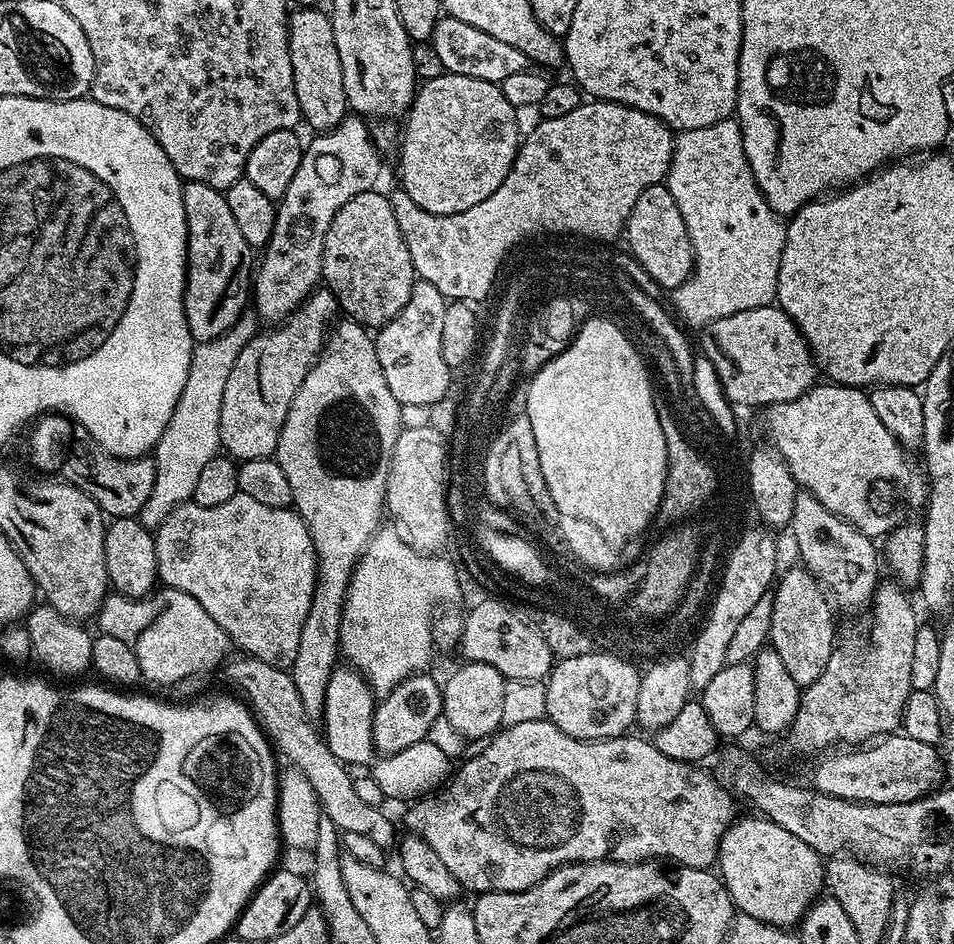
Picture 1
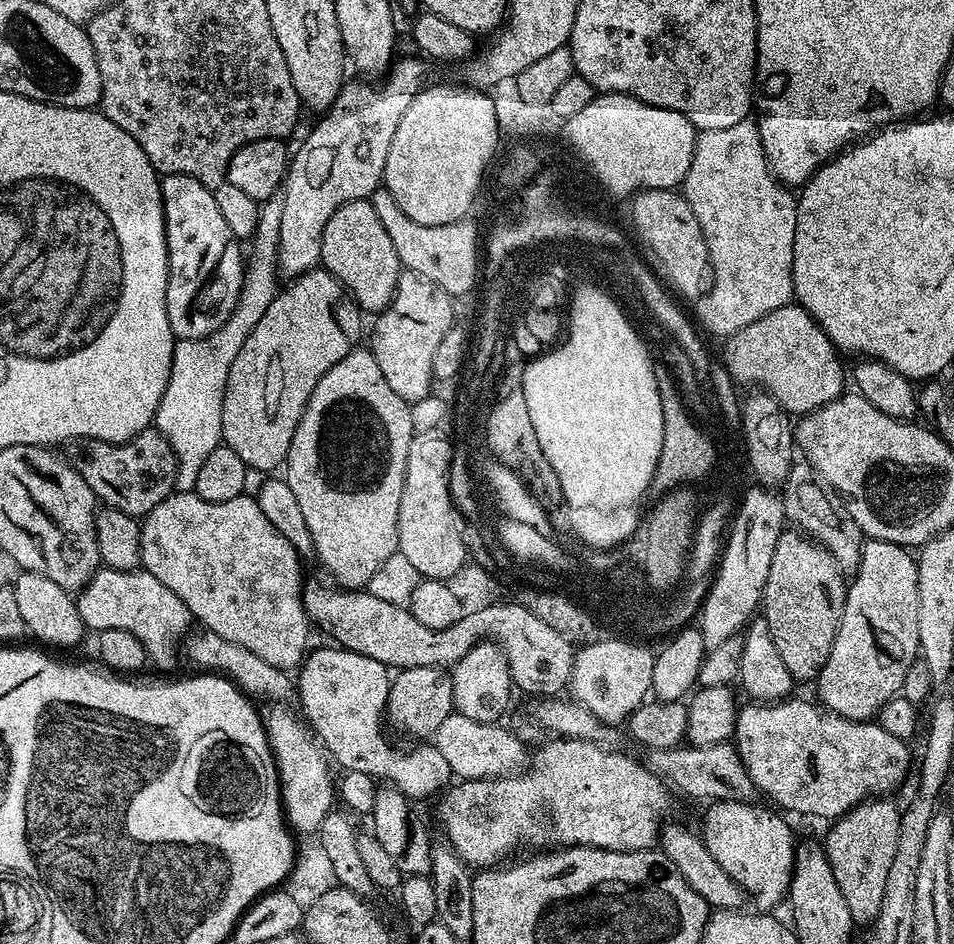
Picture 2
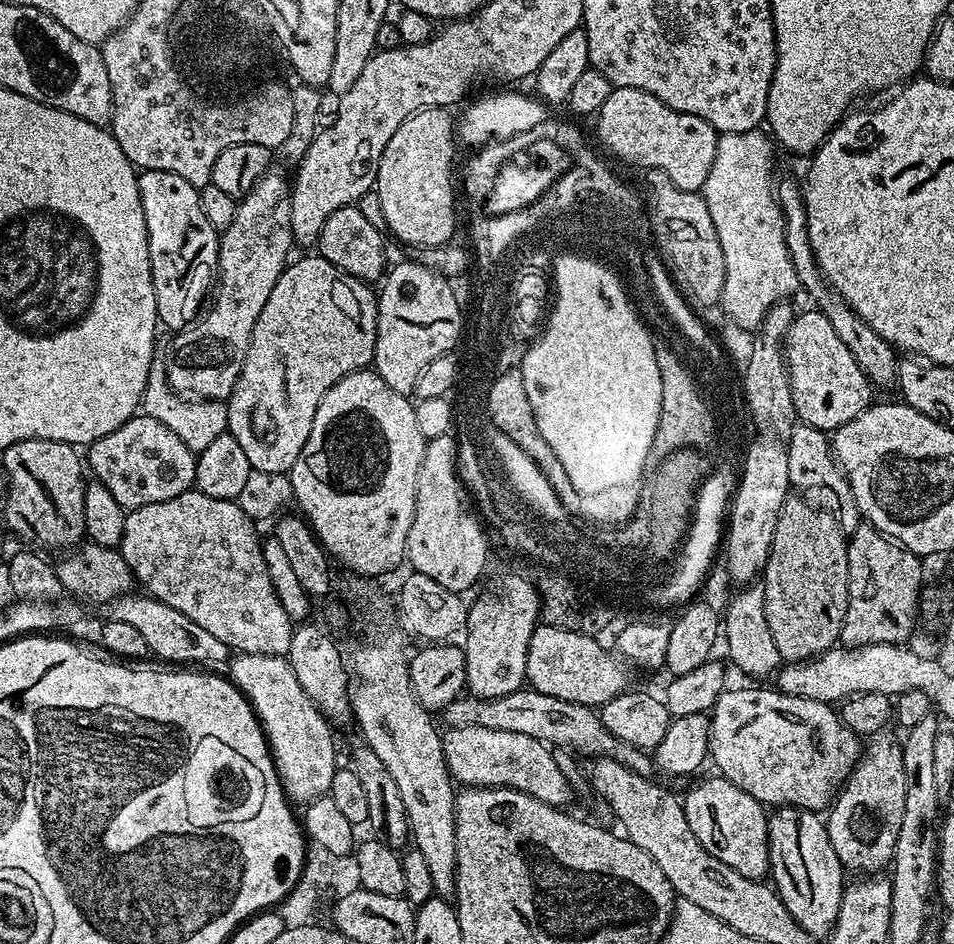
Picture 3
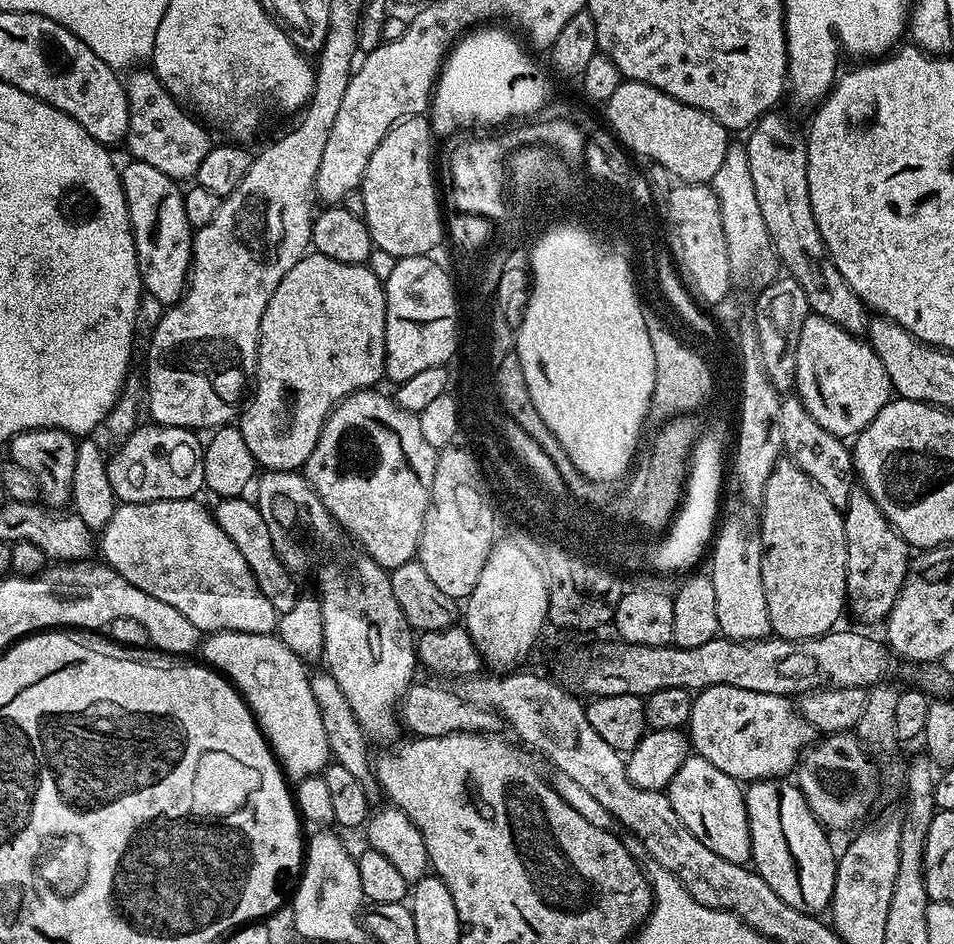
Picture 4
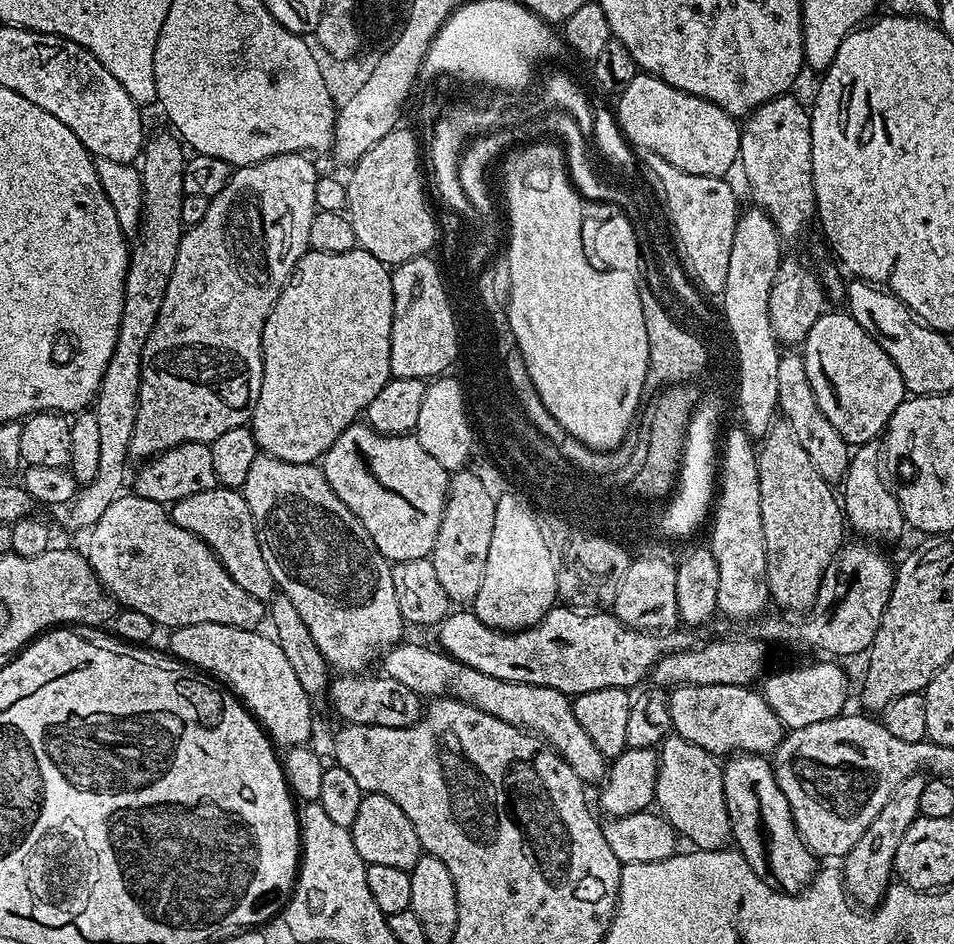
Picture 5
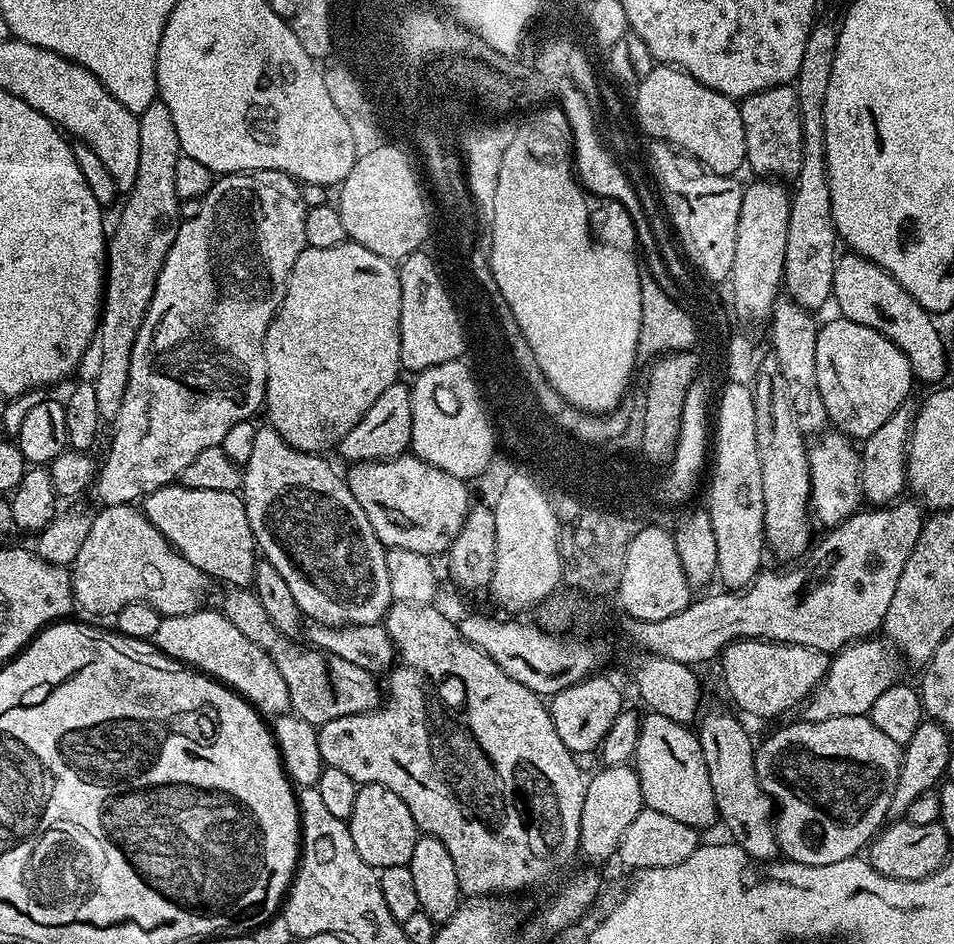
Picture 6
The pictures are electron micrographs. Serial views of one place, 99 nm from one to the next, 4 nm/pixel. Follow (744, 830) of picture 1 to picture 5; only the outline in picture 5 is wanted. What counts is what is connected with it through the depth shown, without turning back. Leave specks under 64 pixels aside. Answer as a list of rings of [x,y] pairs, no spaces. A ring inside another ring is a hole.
[[[669,734],[658,745],[658,778],[656,779],[655,807],[659,815],[672,824],[681,837],[689,840],[691,847],[696,850],[718,850],[729,843],[732,827],[726,810],[726,794],[722,786],[724,769],[717,757],[711,756],[702,746],[694,746],[686,742],[686,738]]]

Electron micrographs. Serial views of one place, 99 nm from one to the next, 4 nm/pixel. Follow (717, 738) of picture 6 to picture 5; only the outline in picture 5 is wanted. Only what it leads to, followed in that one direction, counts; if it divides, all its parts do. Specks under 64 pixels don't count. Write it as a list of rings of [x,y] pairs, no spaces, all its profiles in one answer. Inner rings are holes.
[[[736,754],[723,761],[722,786],[735,847],[750,862],[754,874],[773,889],[795,894],[812,881],[818,871],[817,857],[802,842],[786,794],[778,786],[772,765],[764,756]]]

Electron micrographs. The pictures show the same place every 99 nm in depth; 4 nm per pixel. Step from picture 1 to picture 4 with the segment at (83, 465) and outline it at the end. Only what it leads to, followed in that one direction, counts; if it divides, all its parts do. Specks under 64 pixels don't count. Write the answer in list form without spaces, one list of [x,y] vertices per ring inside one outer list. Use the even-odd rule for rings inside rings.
[[[139,425],[107,459],[107,477],[117,501],[145,504],[197,497],[204,488],[205,462],[203,443],[196,436],[197,433],[189,428]]]

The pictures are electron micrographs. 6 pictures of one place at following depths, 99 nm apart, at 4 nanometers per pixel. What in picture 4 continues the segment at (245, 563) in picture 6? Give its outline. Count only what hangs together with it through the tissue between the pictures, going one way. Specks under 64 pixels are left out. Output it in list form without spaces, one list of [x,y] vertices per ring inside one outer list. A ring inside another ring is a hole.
[[[224,498],[217,504],[220,505],[214,508],[214,515],[218,526],[222,526],[226,538],[230,538],[230,542],[238,546],[242,558],[246,558],[246,566],[250,566],[250,574],[254,574],[258,590],[266,594],[270,606],[274,606],[276,613],[291,610],[298,595],[296,584],[292,581],[293,573],[276,557],[276,551],[270,542],[270,530],[266,530],[266,521],[262,519],[262,514],[257,510],[255,503],[248,498]]]

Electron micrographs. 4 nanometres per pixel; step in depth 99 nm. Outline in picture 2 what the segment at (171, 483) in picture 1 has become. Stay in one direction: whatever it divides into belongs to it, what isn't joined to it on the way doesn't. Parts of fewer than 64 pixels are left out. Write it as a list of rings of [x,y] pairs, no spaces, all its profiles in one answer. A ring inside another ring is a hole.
[[[283,191],[270,194],[270,198],[260,204],[258,226],[250,241],[252,249],[247,249],[246,252],[244,289],[240,291],[240,297],[228,321],[217,332],[206,338],[201,340],[176,340],[173,343],[172,373],[168,379],[166,390],[158,402],[154,424],[161,435],[168,440],[173,448],[173,453],[176,455],[175,491],[190,492],[195,489],[198,482],[198,470],[202,470],[202,465],[205,464],[208,455],[222,443],[222,402],[224,401],[224,387],[226,386],[226,378],[230,374],[230,366],[234,362],[234,358],[238,358],[238,350],[242,350],[242,342],[246,342],[246,338],[250,338],[250,330],[254,330],[254,326],[258,326],[262,314],[266,314],[266,309],[270,307],[270,302],[274,302],[278,291],[276,259],[278,258],[278,242],[282,234],[282,206],[286,206]]]

